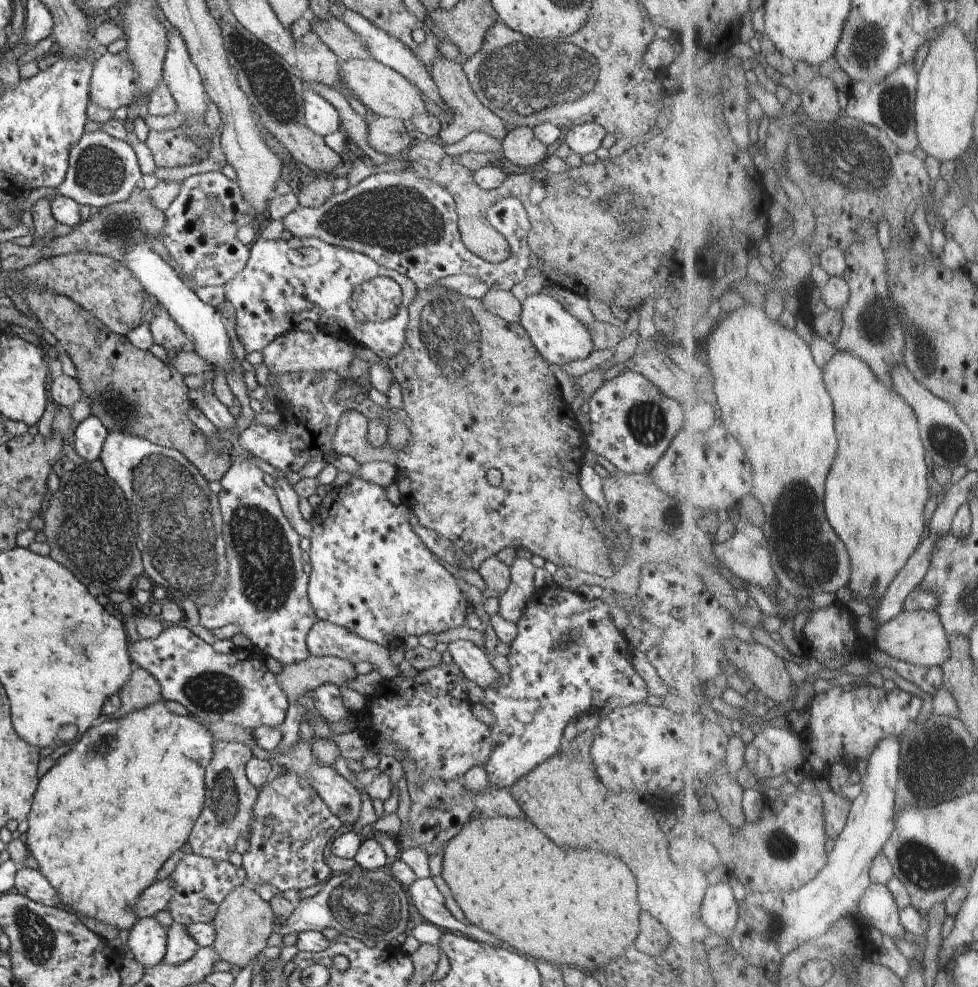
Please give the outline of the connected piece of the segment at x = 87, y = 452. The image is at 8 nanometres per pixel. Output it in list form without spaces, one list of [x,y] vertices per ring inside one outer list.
[[[90,414],[84,420],[76,423],[72,445],[86,462],[100,460],[107,432],[108,430],[102,421]]]

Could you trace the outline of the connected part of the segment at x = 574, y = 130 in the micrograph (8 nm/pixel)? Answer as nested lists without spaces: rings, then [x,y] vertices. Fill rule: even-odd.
[[[580,123],[569,128],[564,140],[574,153],[582,156],[596,152],[606,133],[606,130],[598,123]]]

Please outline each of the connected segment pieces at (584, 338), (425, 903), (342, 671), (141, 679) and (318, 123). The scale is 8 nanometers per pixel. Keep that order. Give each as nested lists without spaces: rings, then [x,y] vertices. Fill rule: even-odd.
[[[540,292],[529,296],[521,305],[522,312],[518,326],[527,332],[534,348],[545,361],[563,367],[569,362],[589,357],[593,345],[586,325],[572,316],[554,297]]]
[[[432,877],[416,879],[408,887],[408,892],[410,892],[411,902],[416,906],[416,912],[421,920],[428,921],[430,924],[444,930],[444,932],[464,934],[475,941],[501,947],[515,954],[520,953],[516,948],[512,948],[510,944],[500,942],[498,938],[492,936],[489,932],[484,932],[484,929],[480,929],[474,924],[459,923],[445,905],[445,898],[438,890],[435,879]]]
[[[315,657],[305,661],[283,665],[276,675],[279,685],[290,703],[295,703],[308,690],[316,690],[321,684],[334,683],[341,686],[357,677],[354,664],[340,657]]]
[[[134,667],[130,678],[118,692],[118,695],[121,700],[120,708],[114,714],[102,713],[94,720],[94,725],[99,726],[106,720],[122,718],[163,700],[160,683],[142,667]]]
[[[307,88],[303,92],[304,118],[308,128],[325,137],[338,131],[340,115],[321,94]]]

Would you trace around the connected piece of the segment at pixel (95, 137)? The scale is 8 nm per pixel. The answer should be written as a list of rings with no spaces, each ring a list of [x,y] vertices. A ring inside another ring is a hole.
[[[102,130],[84,133],[76,146],[70,148],[68,160],[66,176],[62,184],[56,187],[55,196],[68,197],[80,206],[90,205],[94,210],[125,201],[142,176],[136,153],[130,143]]]

